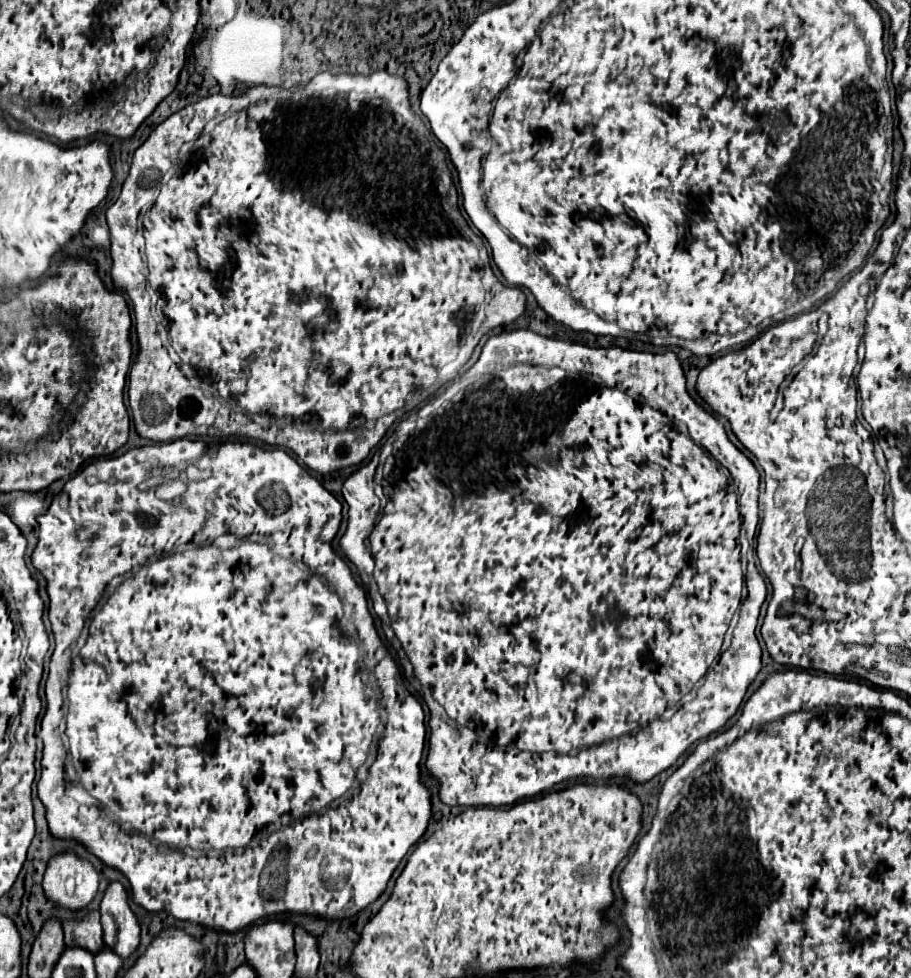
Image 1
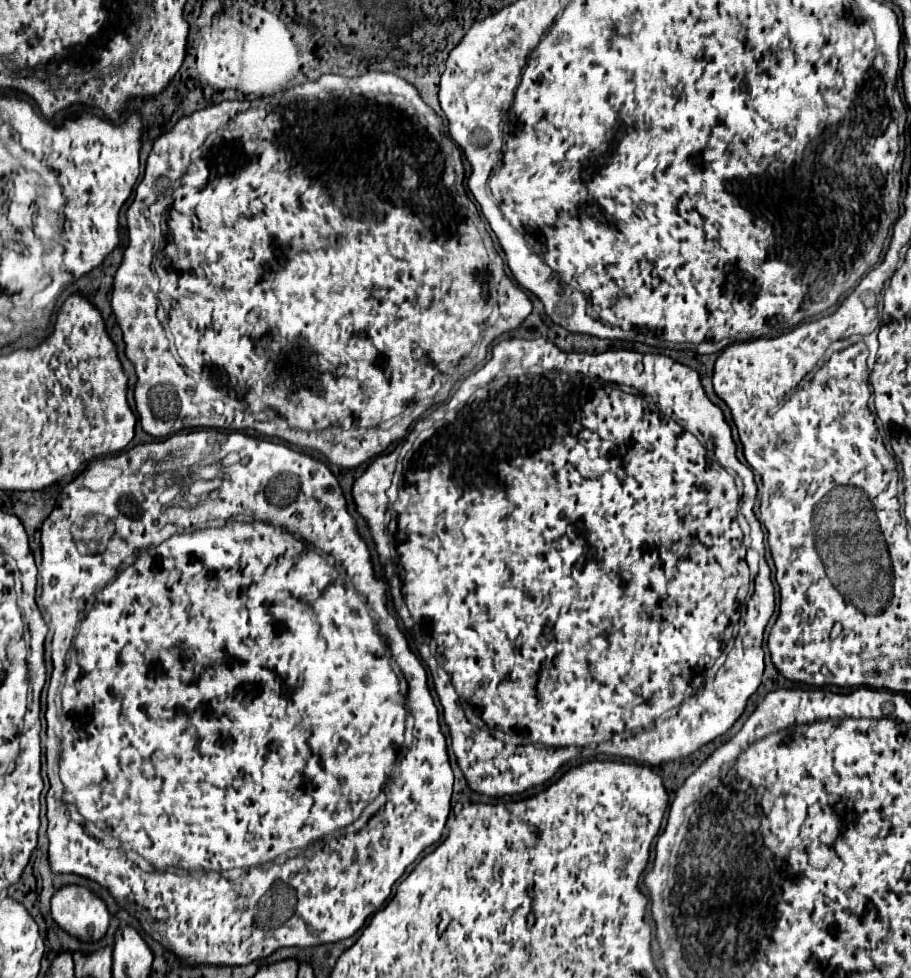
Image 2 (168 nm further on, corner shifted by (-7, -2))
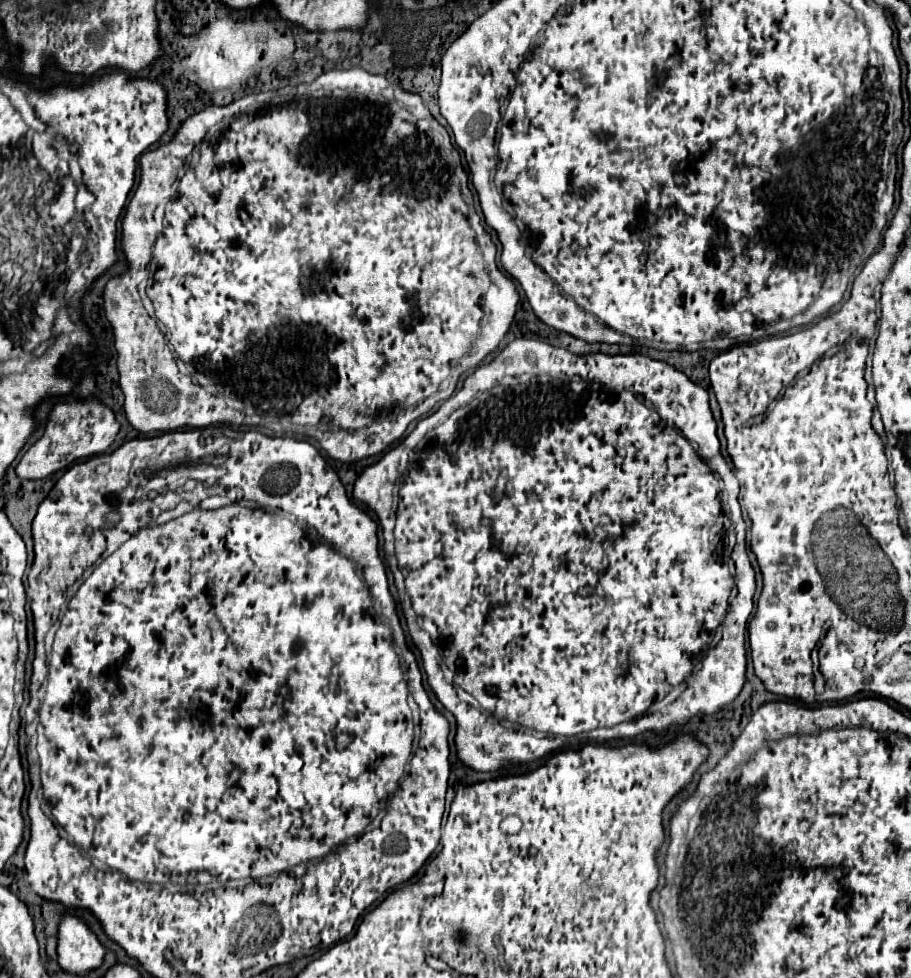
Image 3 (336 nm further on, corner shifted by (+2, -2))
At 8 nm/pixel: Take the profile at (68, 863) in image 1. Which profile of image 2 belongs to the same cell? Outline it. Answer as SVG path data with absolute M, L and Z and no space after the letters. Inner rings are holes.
M62 887L52 897L52 919L72 937L96 943L110 925L110 913L102 899L86 887Z

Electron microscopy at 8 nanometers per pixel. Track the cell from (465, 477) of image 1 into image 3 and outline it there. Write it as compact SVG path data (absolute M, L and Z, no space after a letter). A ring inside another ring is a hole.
M522 337L511 342L511 345L507 345L491 363L479 366L473 375L464 380L463 387L460 391L446 400L437 412L419 421L415 429L407 436L404 442L401 443L401 445L404 444L404 447L415 448L415 453L409 455L409 459L415 459L415 465L409 467L409 475L407 475L403 487L399 489L397 523L395 523L395 509L393 509L393 487L395 487L395 483L397 483L397 479L399 479L397 465L399 465L399 461L401 461L403 447L399 445L397 449L387 451L377 463L373 463L373 465L369 465L369 467L365 467L365 469L361 471L361 475L359 475L357 481L355 481L353 497L355 497L357 501L365 503L365 505L367 505L371 511L375 511L375 515L379 517L379 523L381 523L381 527L383 527L383 537L385 537L385 545L383 545L383 549L385 549L385 559L387 564L390 565L388 567L393 573L395 585L399 590L399 586L404 586L405 581L405 589L407 589L409 599L411 599L411 605L413 605L413 609L415 609L415 613L417 613L417 622L415 620L415 622L410 625L407 623L409 634L411 639L413 639L413 643L417 645L417 649L421 651L423 669L425 669L425 673L427 673L427 683L431 685L433 693L437 693L435 697L439 699L439 703L441 703L447 711L451 711L451 713L455 715L455 719L457 719L457 737L455 737L457 757L459 757L467 767L471 767L473 771L489 771L489 773L495 773L495 771L501 771L501 769L507 769L507 767L513 767L513 765L529 765L529 763L533 763L535 759L541 759L543 755L549 755L549 753L553 753L553 751L557 751L557 749L563 749L563 747L567 745L567 741L565 741L567 737L581 737L583 733L591 733L591 731L603 729L603 727L611 729L611 739L613 739L613 741L615 741L615 739L633 739L635 735L643 735L643 733L647 733L647 731L651 731L651 733L655 733L655 735L661 735L661 733L671 731L671 729L673 729L673 731L681 731L693 717L715 715L715 713L719 713L725 705L729 705L729 703L739 695L739 691L741 691L743 685L745 685L745 669L747 669L747 647L745 647L745 639L747 639L747 621L749 621L749 617L751 617L751 613L753 613L753 601L751 601L751 599L753 599L753 593L755 593L755 571L751 569L749 557L747 557L745 551L743 551L743 559L741 559L743 567L741 567L741 563L737 565L739 579L735 579L735 583L737 583L737 597L735 597L735 603L729 603L729 595L731 595L731 589L733 589L733 585L735 585L735 583L733 583L733 577L731 577L731 571L729 571L729 547L727 547L727 545L729 545L729 543L727 543L729 515L727 515L727 511L725 511L725 507L723 507L723 497L721 497L721 489L719 489L719 481L715 479L715 473L719 475L719 479L723 479L727 497L731 497L731 519L735 519L735 531L745 531L747 527L745 527L745 521L741 519L741 509L739 509L739 501L737 501L737 499L739 499L739 483L737 483L731 467L727 465L725 457L723 457L721 451L719 451L719 439L717 439L715 431L717 431L717 423L715 423L713 413L711 413L711 409L709 409L707 391L705 391L703 387L695 385L683 371L667 365L665 361L655 361L655 359L649 359L649 357L645 357L645 355L605 355L605 353L573 355L573 353L569 353L569 351L565 351L565 349L551 347L551 345L543 341ZM719 625L723 625L723 637L721 637L721 641L719 641L715 647L709 647L709 639L713 639L713 635L715 635L715 631L717 631ZM439 653L441 653L445 665L455 673L455 681L453 681L453 677L447 675L445 665L443 665ZM455 683L457 683L459 687L463 687L469 695L473 695L473 697L479 701L481 707L473 707L473 705L461 701L461 699L457 697L457 693L455 693L455 689L457 689ZM683 683L685 683L685 689L683 689L675 699L669 699L669 701L667 701L669 693L671 693L671 691L677 691Z

